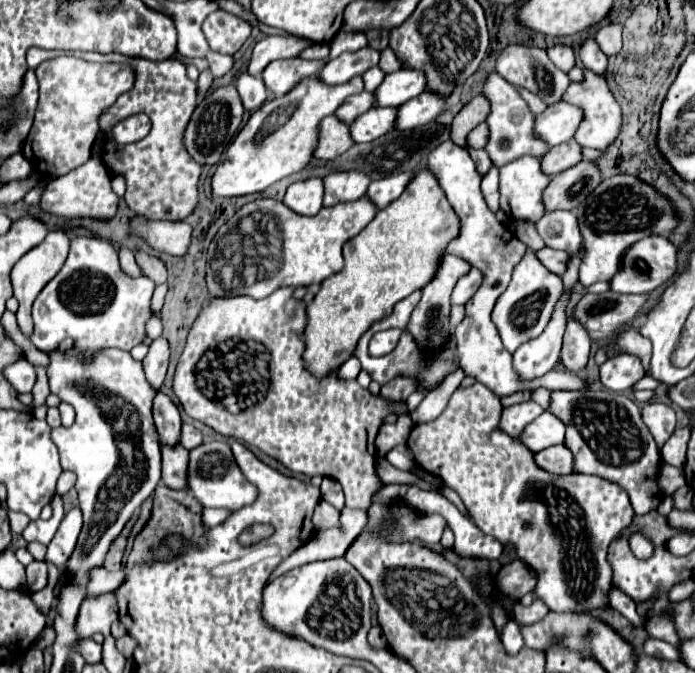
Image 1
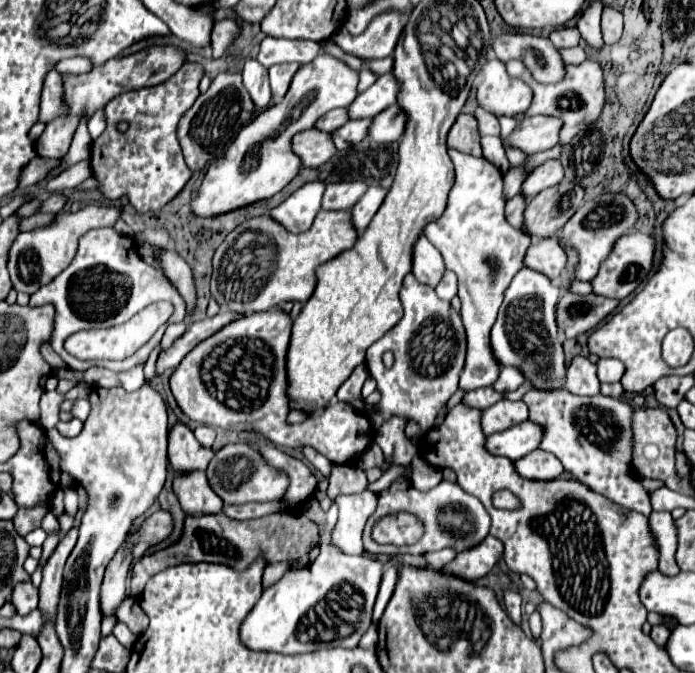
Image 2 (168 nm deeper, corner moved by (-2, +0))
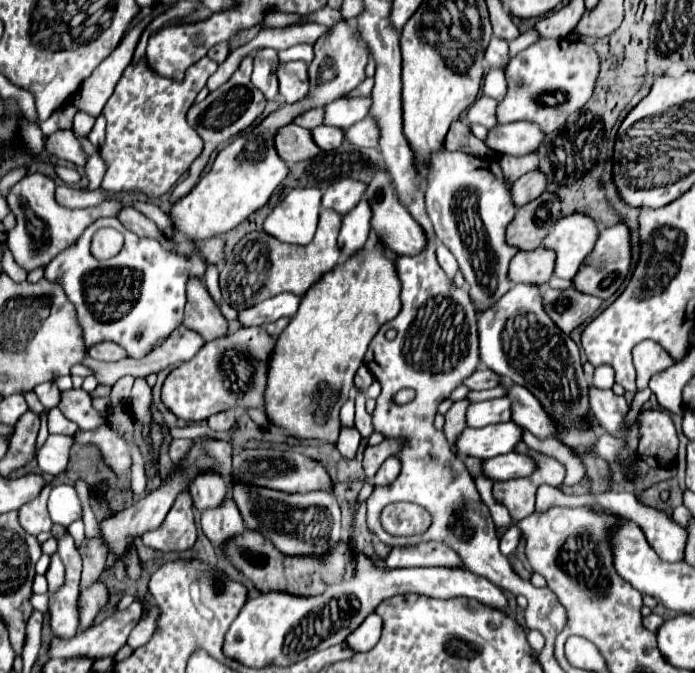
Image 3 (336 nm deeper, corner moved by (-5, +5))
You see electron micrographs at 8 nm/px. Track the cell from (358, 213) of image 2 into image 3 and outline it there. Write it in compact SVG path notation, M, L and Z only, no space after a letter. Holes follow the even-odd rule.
M360 200L360 204L342 218L342 228L338 236L338 246L342 258L350 258L364 248L364 242L370 232L370 204Z

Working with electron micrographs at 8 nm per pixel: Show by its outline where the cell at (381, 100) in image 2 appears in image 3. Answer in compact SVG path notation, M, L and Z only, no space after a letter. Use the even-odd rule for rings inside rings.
M340 98L324 106L324 124L334 128L346 128L362 120L370 110L370 98Z

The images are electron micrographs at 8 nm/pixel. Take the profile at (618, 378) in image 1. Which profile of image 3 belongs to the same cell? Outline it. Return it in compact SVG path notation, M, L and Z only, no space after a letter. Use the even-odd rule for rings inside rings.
M598 366L596 372L594 372L594 378L592 378L592 384L594 388L612 388L614 386L614 372L610 370L610 366Z

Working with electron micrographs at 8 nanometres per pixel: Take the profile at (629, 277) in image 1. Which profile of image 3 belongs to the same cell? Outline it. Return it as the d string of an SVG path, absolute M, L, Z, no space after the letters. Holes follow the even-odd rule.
M614 224L610 228L602 228L598 234L598 240L594 244L594 250L586 256L578 274L572 278L572 286L582 294L598 296L602 300L610 298L620 288L620 284L624 282L624 278L630 270L630 242L628 240L630 240L630 232L624 224Z

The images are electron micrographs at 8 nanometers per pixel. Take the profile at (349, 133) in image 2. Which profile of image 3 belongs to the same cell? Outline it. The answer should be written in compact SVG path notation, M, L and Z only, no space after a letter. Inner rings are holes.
M318 126L318 128L312 130L312 140L314 140L314 144L316 144L320 150L328 152L328 150L338 148L344 138L342 138L342 130L338 130L338 128Z

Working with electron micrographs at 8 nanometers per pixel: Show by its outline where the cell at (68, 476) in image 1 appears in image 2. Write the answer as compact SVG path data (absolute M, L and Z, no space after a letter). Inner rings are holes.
M61 487L61 491L65 495L65 511L69 515L75 515L75 511L77 511L77 493L75 493L75 489L73 487Z

